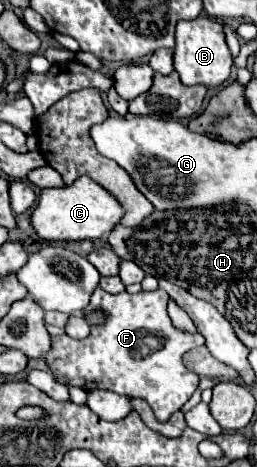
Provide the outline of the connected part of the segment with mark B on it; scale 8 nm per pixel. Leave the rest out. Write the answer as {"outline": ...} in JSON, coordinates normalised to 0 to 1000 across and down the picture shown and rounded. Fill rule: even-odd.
{"outline":[[[778,34],[763,43],[700,43],[685,56],[685,103],[677,103],[677,146],[724,184],[794,180],[856,184],[887,171],[903,146],[903,116],[872,86],[872,64],[848,43]]]}

